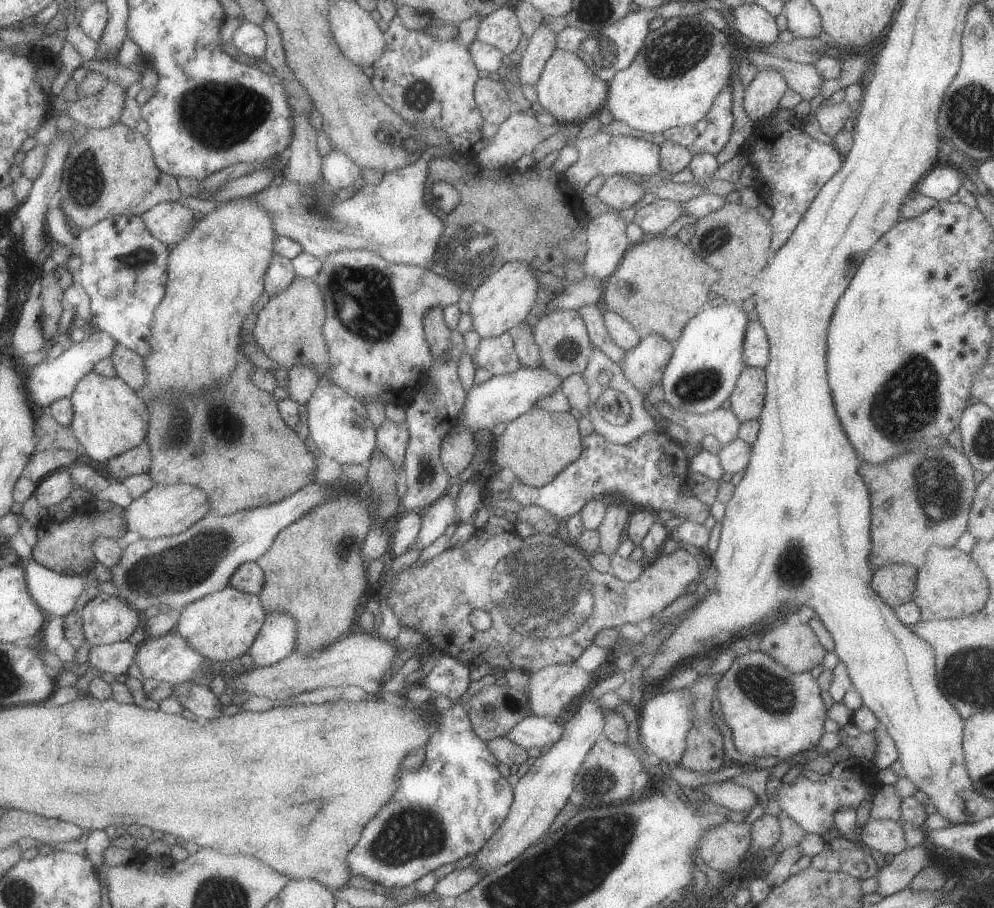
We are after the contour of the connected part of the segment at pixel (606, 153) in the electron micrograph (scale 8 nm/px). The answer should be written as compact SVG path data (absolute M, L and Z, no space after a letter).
M601 132L587 138L581 138L578 145L581 152L580 162L573 164L569 170L566 170L565 179L579 194L582 193L584 185L597 174L604 177L627 175L644 181L652 175L657 175L660 170L659 145L644 140L637 134L630 137Z

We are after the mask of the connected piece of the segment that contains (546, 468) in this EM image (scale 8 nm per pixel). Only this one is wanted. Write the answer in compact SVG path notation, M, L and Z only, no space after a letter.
M532 407L508 423L503 434L495 438L493 460L500 467L509 468L523 484L541 488L581 458L582 444L579 419L572 412L547 412Z

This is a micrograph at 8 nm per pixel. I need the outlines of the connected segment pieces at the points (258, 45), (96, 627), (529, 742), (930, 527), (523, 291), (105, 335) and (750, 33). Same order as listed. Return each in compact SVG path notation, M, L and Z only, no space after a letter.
M245 21L234 32L231 42L239 53L261 58L268 49L268 34L262 26Z
M108 593L91 599L81 613L91 647L126 641L144 623L143 614L136 608Z
M530 714L507 734L507 738L523 748L543 748L557 744L565 732L565 725L555 722L552 718Z
M945 439L933 449L933 452L907 452L883 464L860 463L858 471L869 493L871 504L869 526L871 550L868 554L868 563L873 570L899 563L919 568L923 564L925 556L923 552L926 552L928 548L954 547L955 540L965 532L967 512L970 511L976 488L972 475L974 470L964 451L957 452L955 448L947 444Z
M525 261L505 263L498 267L497 272L487 275L476 291L469 295L473 328L481 338L493 338L513 332L525 320L530 319L541 290L541 284L532 272L535 267L537 268L533 263Z
M92 331L92 333L88 332L85 340L72 342L66 350L57 350L38 365L28 369L23 366L21 372L26 372L31 401L37 408L48 411L49 407L57 400L72 397L79 382L85 378L86 374L94 371L98 362L112 358L117 345L117 340L107 331Z
M741 3L730 10L735 24L735 36L752 46L773 44L779 30L775 19L758 4Z

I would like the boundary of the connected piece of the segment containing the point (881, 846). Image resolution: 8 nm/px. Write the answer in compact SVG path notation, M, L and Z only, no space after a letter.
M889 819L867 821L861 827L859 840L881 854L897 854L907 847L900 823Z

